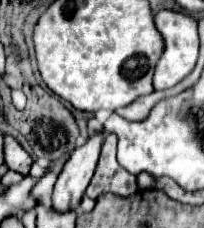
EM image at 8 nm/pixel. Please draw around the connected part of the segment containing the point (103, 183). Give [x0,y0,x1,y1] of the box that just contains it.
[86,133,136,199]

